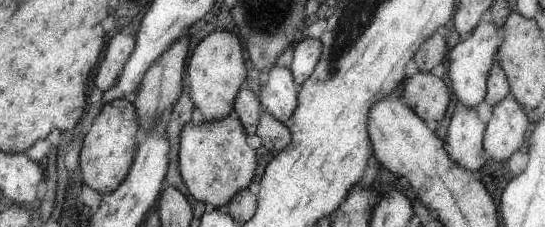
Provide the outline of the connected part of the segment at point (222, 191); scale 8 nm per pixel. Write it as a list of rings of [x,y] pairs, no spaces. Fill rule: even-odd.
[[[247,87],[237,94],[232,116],[199,124],[188,122],[182,126],[178,144],[179,170],[186,188],[196,200],[223,210],[237,193],[252,182],[256,152],[246,142],[246,131],[256,134],[263,113],[260,103],[259,96]]]

